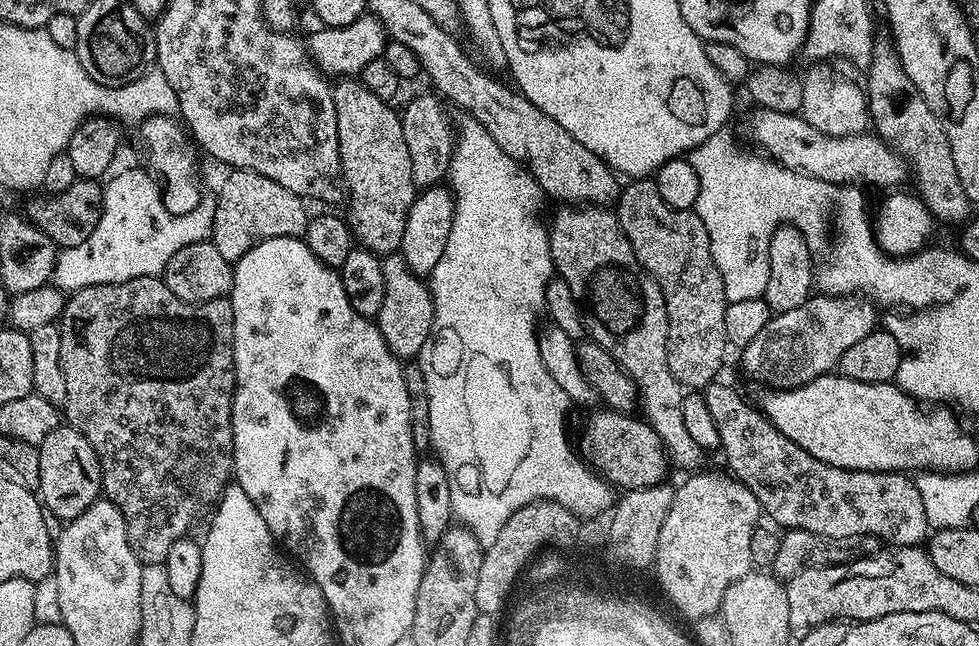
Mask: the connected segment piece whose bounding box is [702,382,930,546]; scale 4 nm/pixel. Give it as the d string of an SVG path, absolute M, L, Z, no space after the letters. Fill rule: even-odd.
M720 383L709 384L702 395L720 431L719 451L724 452L727 471L756 495L761 509L767 515L769 512L781 529L802 528L828 540L877 536L892 546L925 543L930 525L922 506L922 494L918 494L911 475L830 466L778 430L753 401L752 405L742 393Z

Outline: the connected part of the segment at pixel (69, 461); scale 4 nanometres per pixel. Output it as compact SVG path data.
M61 426L50 430L40 449L39 499L49 507L61 522L72 520L82 514L95 500L101 499L100 463L94 454L94 446L77 428Z

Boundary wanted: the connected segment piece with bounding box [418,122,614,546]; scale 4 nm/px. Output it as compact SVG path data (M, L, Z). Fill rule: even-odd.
M467 122L459 125L456 138L456 148L452 151L452 161L448 167L446 177L447 187L455 198L457 206L454 214L454 226L450 230L450 242L446 242L446 254L442 254L438 266L434 266L430 277L432 290L432 333L428 336L426 346L422 346L418 363L422 370L422 378L426 378L426 394L430 394L430 442L435 448L435 455L446 470L446 478L450 478L450 502L453 517L463 527L470 528L474 538L482 546L487 546L498 538L498 530L508 521L510 514L514 514L522 506L535 500L556 500L566 506L578 518L596 516L599 512L607 513L613 507L613 485L599 471L593 470L587 463L576 457L572 444L568 441L568 408L570 401L566 390L554 382L550 370L546 368L540 353L540 337L536 328L536 312L543 313L546 286L554 279L548 228L539 220L540 203L546 200L545 193L540 191L540 184L521 161L515 160L494 138L490 138L488 131L481 124Z

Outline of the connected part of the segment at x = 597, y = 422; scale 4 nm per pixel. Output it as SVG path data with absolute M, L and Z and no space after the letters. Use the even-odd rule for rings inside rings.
M611 410L603 411L594 413L588 420L588 452L592 455L591 463L613 485L621 484L621 489L624 490L663 485L666 480L664 475L670 469L670 457L656 431L643 418Z

